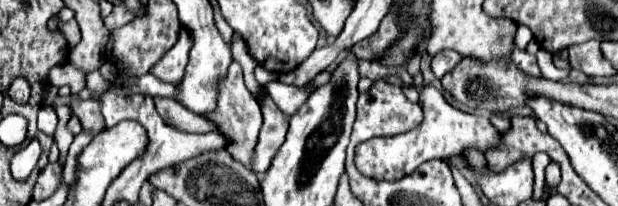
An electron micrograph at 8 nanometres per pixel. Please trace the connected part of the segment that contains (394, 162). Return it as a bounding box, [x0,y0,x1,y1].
[356,84,500,180]

